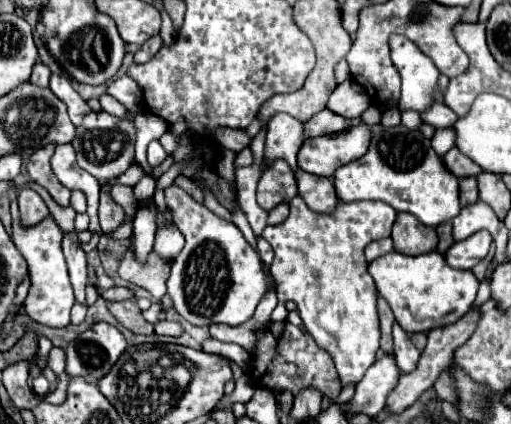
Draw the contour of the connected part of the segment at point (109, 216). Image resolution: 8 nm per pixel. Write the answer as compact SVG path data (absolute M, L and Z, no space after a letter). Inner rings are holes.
M102 187L102 195L100 195L100 209L98 209L98 217L100 217L100 227L104 233L112 233L114 229L118 229L122 225L124 219L124 209L118 207L110 195L108 195L110 187Z

